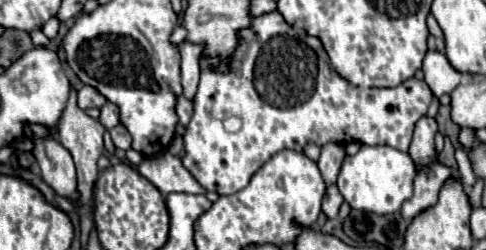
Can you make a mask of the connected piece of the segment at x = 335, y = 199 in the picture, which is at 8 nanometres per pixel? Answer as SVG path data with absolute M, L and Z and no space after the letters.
M333 184L333 186L329 186L327 188L327 192L325 192L325 198L323 198L323 206L321 206L321 210L323 210L323 214L327 216L327 218L335 218L337 216L337 212L339 212L339 206L343 204L343 198L341 198L341 192L337 190L337 186Z

